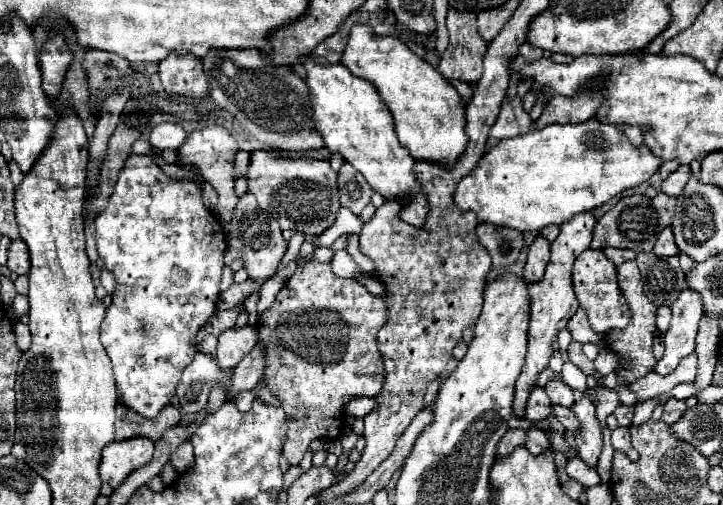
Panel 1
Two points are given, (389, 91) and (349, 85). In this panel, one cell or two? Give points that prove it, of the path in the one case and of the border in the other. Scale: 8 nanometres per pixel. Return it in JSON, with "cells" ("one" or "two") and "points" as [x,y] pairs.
{"cells":"two","points":[[339,64],[346,66],[354,76],[363,78],[375,86],[383,105],[387,106],[391,117],[394,119],[396,130]]}

